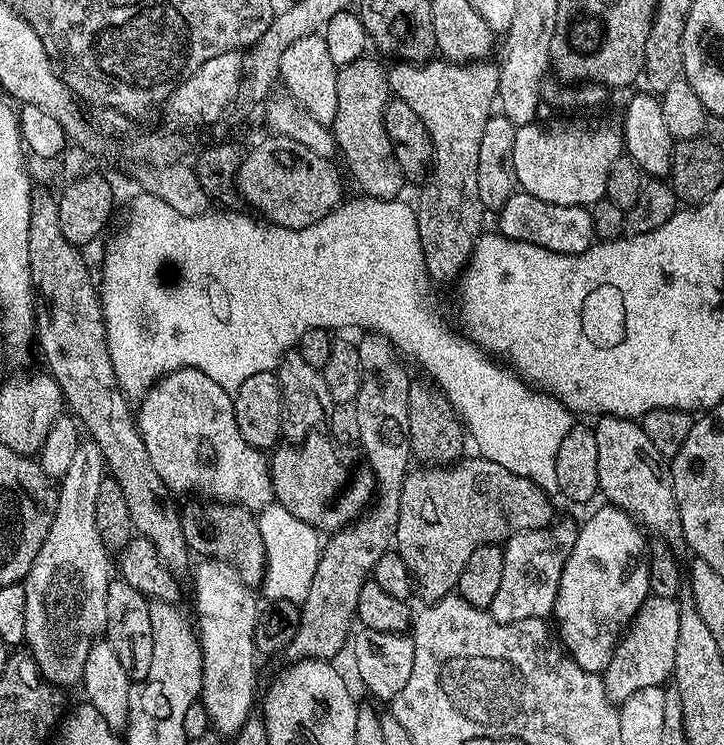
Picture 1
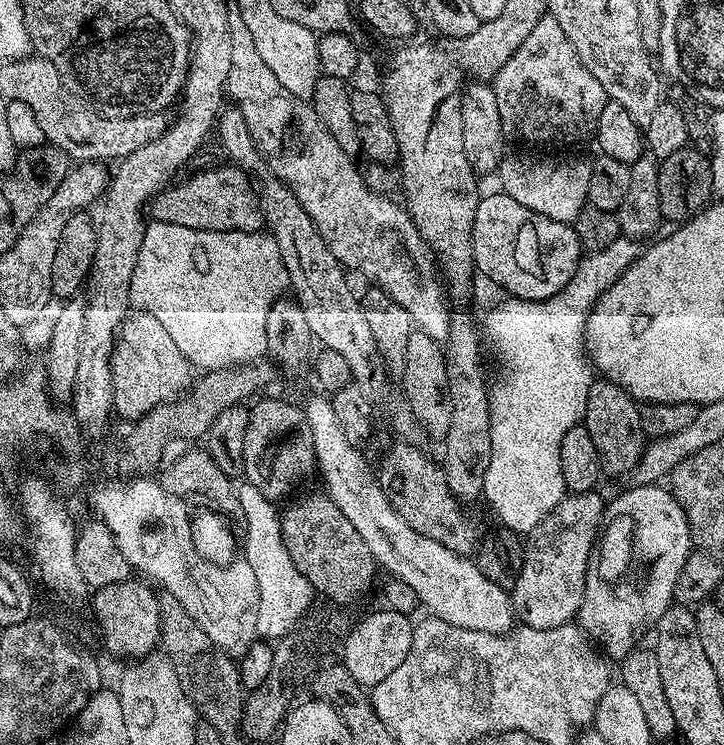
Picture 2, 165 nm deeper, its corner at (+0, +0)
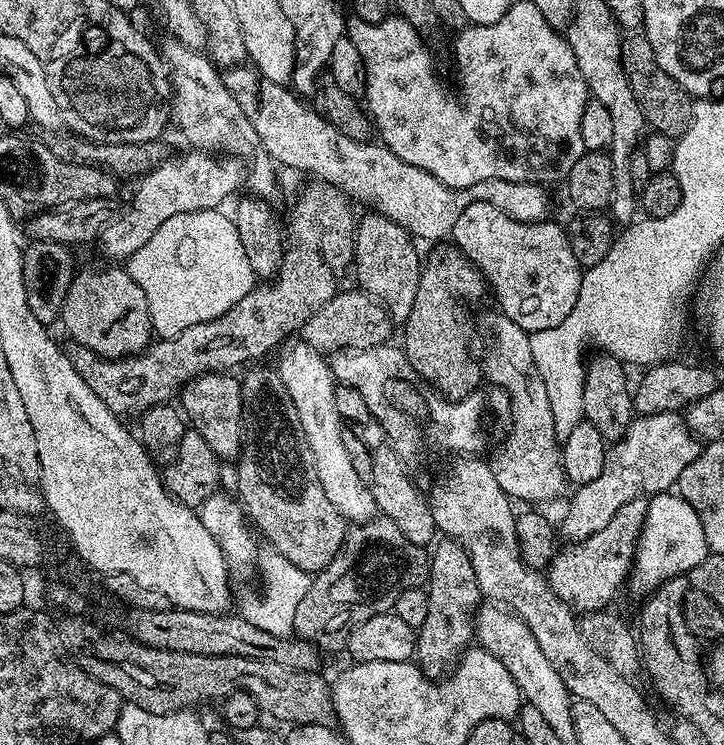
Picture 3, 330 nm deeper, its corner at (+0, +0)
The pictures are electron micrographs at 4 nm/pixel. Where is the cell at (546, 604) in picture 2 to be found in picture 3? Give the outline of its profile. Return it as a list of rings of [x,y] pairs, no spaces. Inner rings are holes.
[[[643,496],[634,498],[618,510],[618,514],[602,530],[587,536],[585,540],[572,542],[568,549],[557,551],[546,569],[546,579],[554,594],[573,613],[602,612],[616,596],[620,586],[625,585],[632,570],[632,560],[636,557],[636,540],[646,518],[648,500]]]

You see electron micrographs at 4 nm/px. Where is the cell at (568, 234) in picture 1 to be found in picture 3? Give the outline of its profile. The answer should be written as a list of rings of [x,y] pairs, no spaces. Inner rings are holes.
[[[474,202],[466,206],[466,210],[462,210],[458,222],[454,222],[452,227],[451,243],[464,253],[467,260],[476,265],[487,287],[496,291],[499,311],[529,334],[558,326],[558,322],[562,322],[566,314],[574,310],[574,302],[578,302],[582,269],[578,258],[574,258],[574,250],[570,250],[567,231],[561,225],[559,228],[552,223],[540,220],[536,224],[527,224],[510,218],[502,210],[498,210],[498,206],[490,206],[490,202]]]

